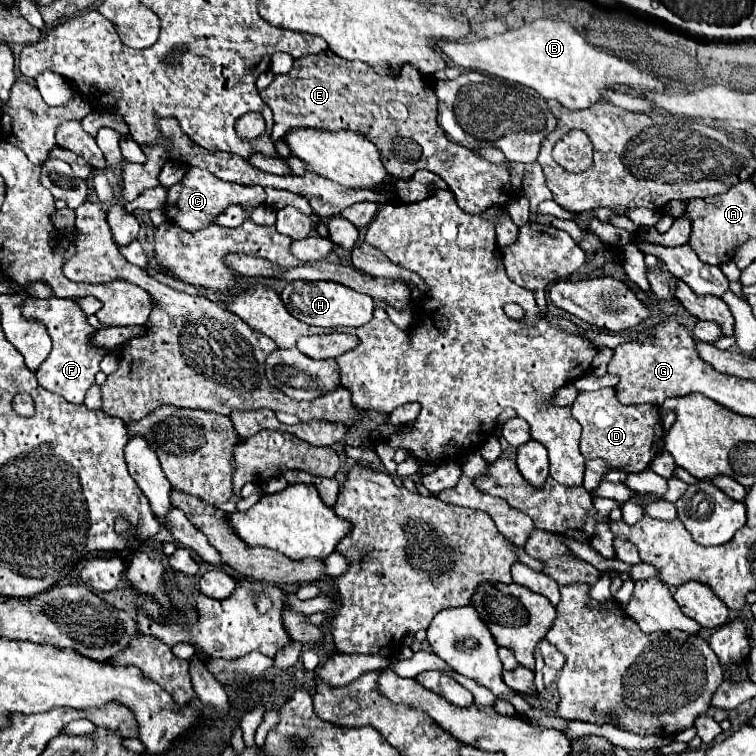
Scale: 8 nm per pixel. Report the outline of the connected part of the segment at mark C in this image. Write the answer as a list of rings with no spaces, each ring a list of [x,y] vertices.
[[[189,168],[185,178],[167,190],[167,204],[165,216],[173,224],[181,226],[183,230],[195,232],[205,226],[215,224],[215,218],[231,204],[241,204],[245,208],[255,208],[265,202],[265,190],[261,186],[245,186],[245,184],[229,184],[207,170]]]

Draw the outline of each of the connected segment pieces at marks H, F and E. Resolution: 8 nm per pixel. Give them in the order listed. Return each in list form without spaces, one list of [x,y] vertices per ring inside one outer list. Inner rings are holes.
[[[295,280],[289,282],[283,292],[281,300],[285,308],[301,322],[309,326],[365,326],[369,320],[373,320],[373,308],[375,302],[371,296],[355,292],[343,284],[337,282],[307,282],[307,280]]]
[[[27,298],[23,302],[21,312],[29,320],[41,320],[47,326],[47,332],[53,340],[51,354],[35,372],[39,384],[55,394],[65,396],[65,400],[69,400],[73,404],[81,404],[89,386],[95,384],[95,374],[99,372],[101,358],[105,354],[109,354],[109,350],[91,346],[91,336],[95,334],[95,328],[87,324],[87,318],[81,312],[81,308],[69,298],[65,298],[65,300],[61,300],[61,298],[51,298],[51,300]]]
[[[323,50],[321,54],[297,58],[291,72],[277,74],[273,82],[265,90],[261,90],[261,98],[273,110],[275,116],[271,134],[273,142],[283,138],[289,128],[321,128],[321,130],[345,128],[369,138],[379,148],[385,170],[393,178],[409,180],[417,170],[431,170],[437,176],[441,176],[447,182],[449,190],[455,194],[459,208],[469,214],[481,214],[493,204],[503,206],[513,196],[513,188],[509,188],[507,164],[499,166],[489,164],[489,160],[477,156],[477,152],[445,138],[443,128],[437,124],[437,96],[433,92],[433,86],[429,86],[425,76],[421,76],[421,72],[417,72],[409,64],[405,64],[397,76],[381,76],[373,72],[369,64],[349,62],[345,58],[339,58],[331,50]]]

